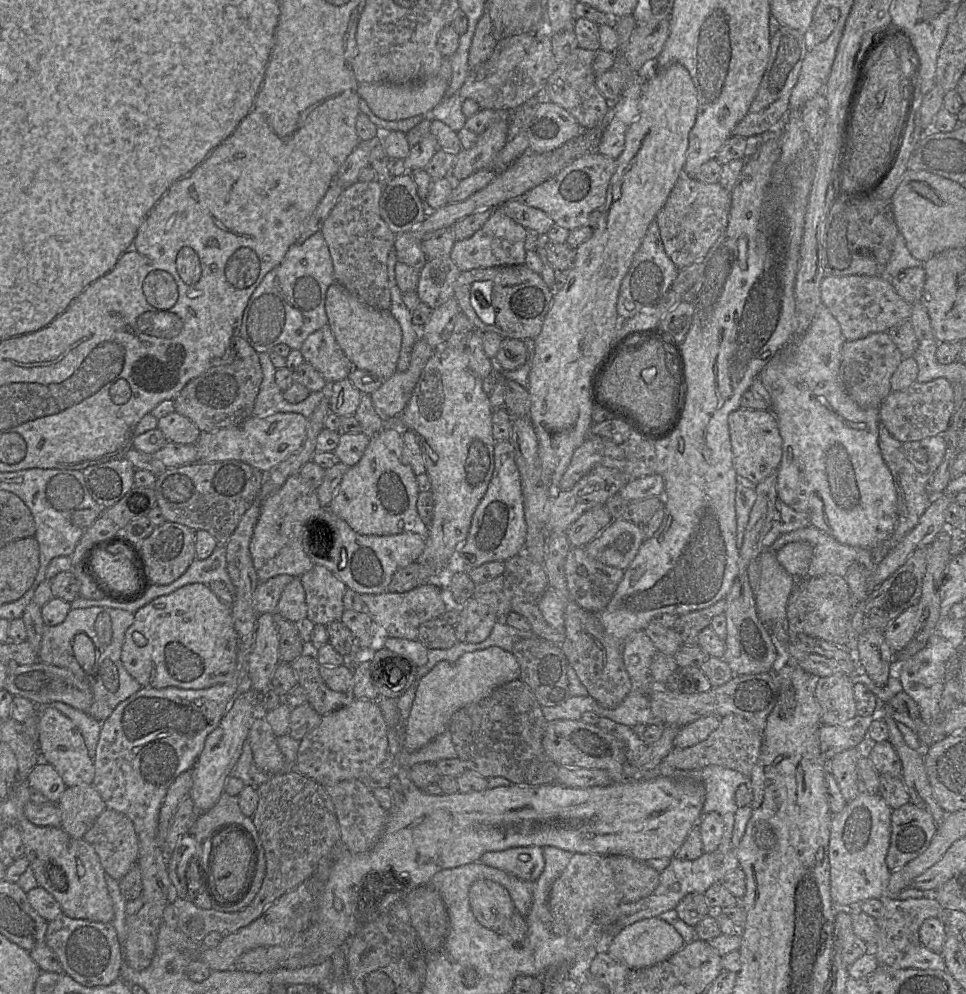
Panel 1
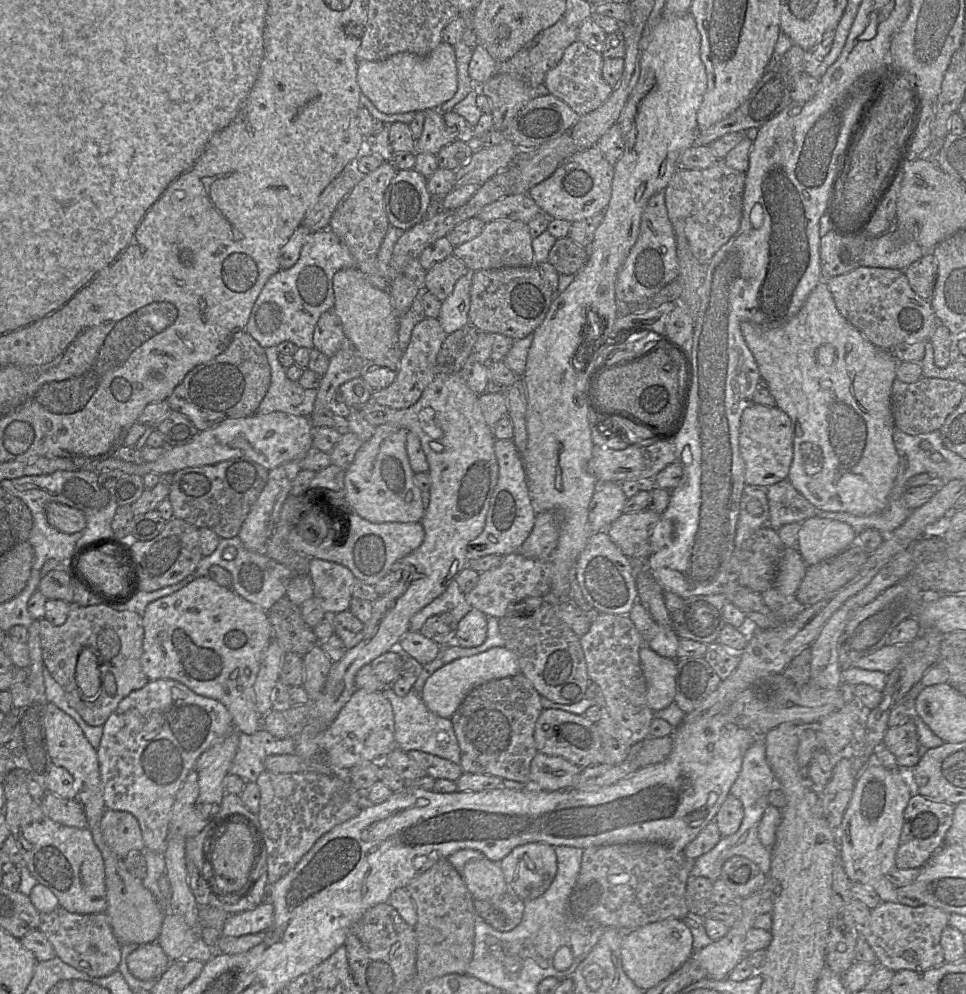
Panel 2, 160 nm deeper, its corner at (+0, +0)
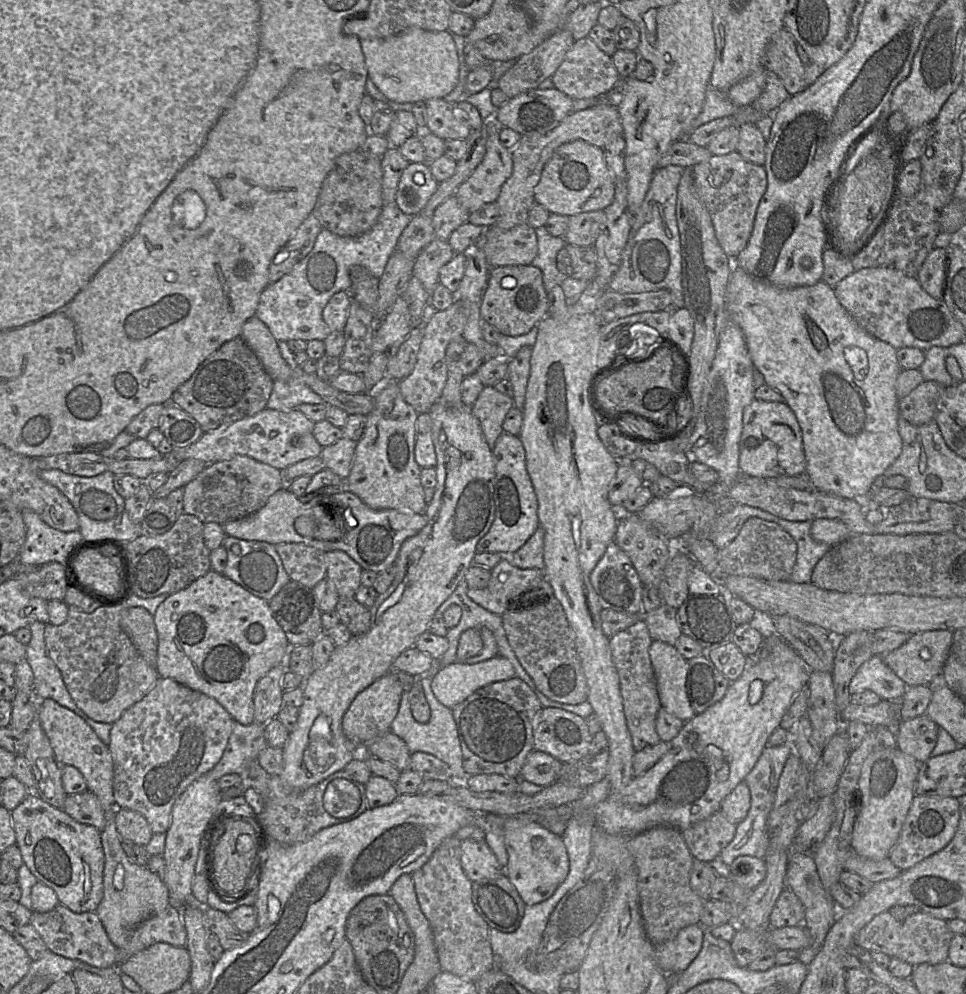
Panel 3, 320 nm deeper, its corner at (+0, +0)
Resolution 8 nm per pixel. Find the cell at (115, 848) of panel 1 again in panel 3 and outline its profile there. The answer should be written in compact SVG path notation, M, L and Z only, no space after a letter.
M116 808L115 824L123 841L130 841L146 847L153 836L146 818L134 810Z

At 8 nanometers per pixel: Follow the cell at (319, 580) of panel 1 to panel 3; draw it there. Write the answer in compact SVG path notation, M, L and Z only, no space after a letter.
M340 550L326 553L325 561L326 578L335 586L339 598L354 598L361 585L360 577L363 569L360 565Z

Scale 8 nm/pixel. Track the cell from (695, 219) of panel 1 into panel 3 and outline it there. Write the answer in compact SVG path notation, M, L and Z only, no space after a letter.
M734 151L712 155L709 160L692 167L692 172L694 187L710 214L716 238L725 254L735 259L751 236L757 207L767 187L766 171Z

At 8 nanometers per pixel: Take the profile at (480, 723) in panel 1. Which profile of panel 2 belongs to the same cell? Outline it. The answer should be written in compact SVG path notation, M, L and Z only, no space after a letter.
M521 673L472 689L451 717L463 773L494 775L531 787L530 764L538 753L534 729L543 710L540 698L532 683Z

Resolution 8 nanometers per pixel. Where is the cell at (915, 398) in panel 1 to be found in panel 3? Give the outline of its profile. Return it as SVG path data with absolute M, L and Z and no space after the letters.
M931 380L921 382L908 395L899 399L899 416L917 426L934 420L942 387Z

